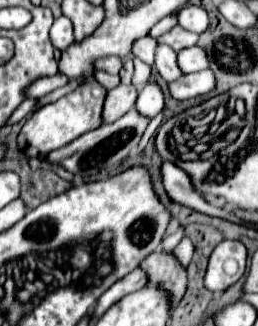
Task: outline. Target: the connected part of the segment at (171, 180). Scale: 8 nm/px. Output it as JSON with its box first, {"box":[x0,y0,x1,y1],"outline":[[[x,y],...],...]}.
{"box":[162,161,238,219],"outline":[[[164,161],[162,163],[162,181],[164,181],[164,187],[166,187],[168,195],[176,203],[186,205],[186,207],[190,207],[194,211],[200,211],[200,213],[206,213],[206,215],[214,215],[214,217],[222,217],[222,219],[238,219],[234,213],[210,205],[204,199],[204,195],[192,185],[190,175],[186,171],[182,171],[178,165]]]}

